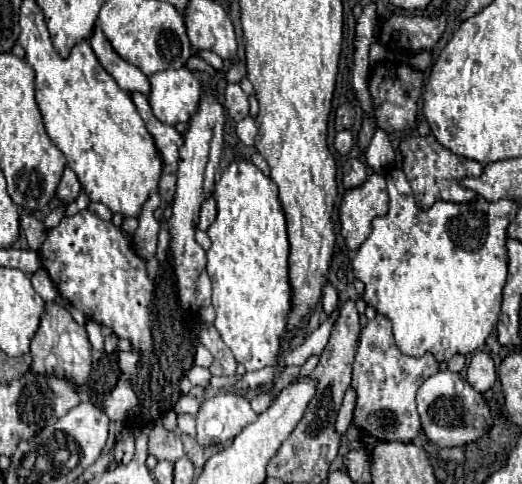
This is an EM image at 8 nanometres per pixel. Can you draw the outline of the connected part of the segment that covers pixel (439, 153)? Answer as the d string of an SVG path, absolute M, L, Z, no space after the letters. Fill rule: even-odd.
M432 133L426 137L412 137L412 143L402 141L400 153L402 153L402 169L410 181L410 187L414 191L414 197L416 197L416 203L420 209L430 209L440 199L452 201L452 203L470 203L476 199L474 191L462 189L458 185L458 181L468 175L466 159L444 149Z

